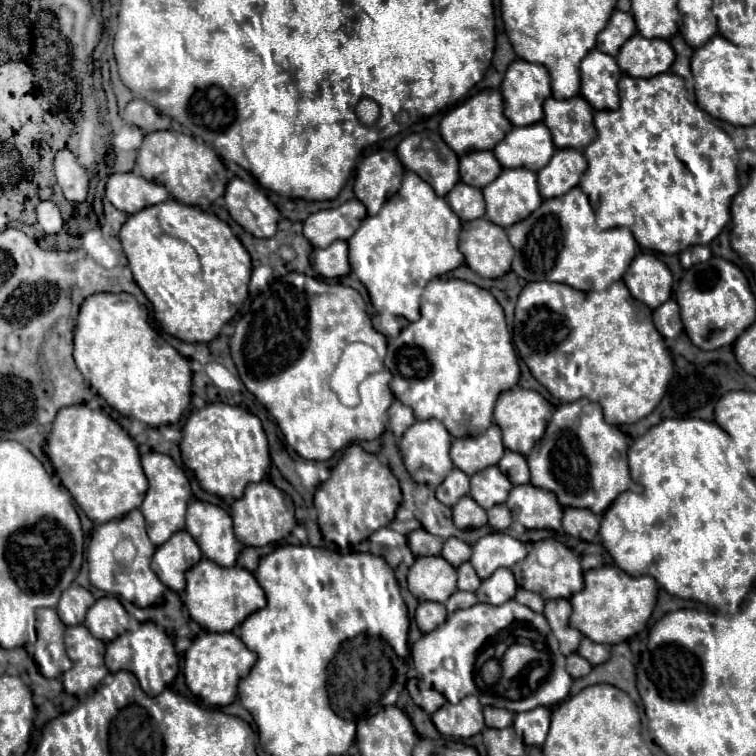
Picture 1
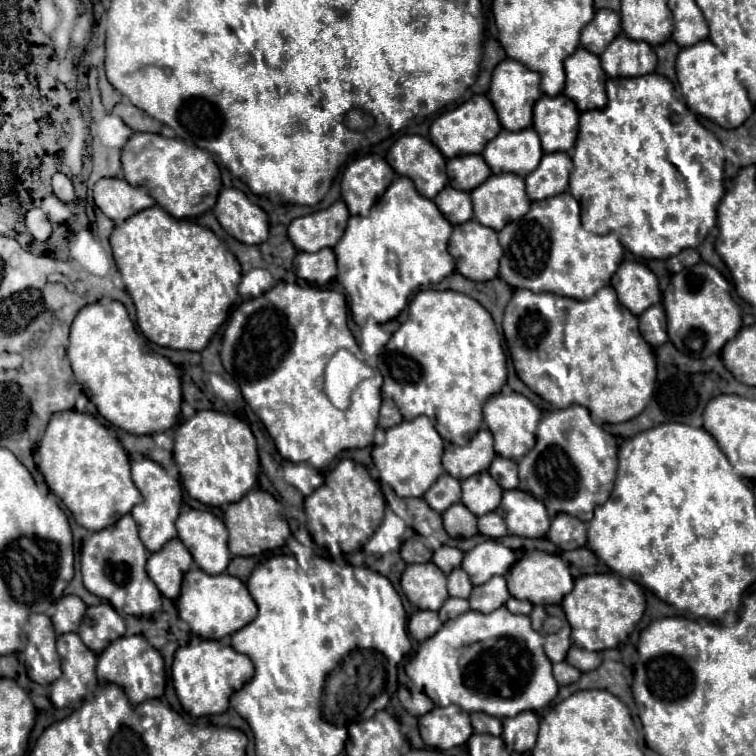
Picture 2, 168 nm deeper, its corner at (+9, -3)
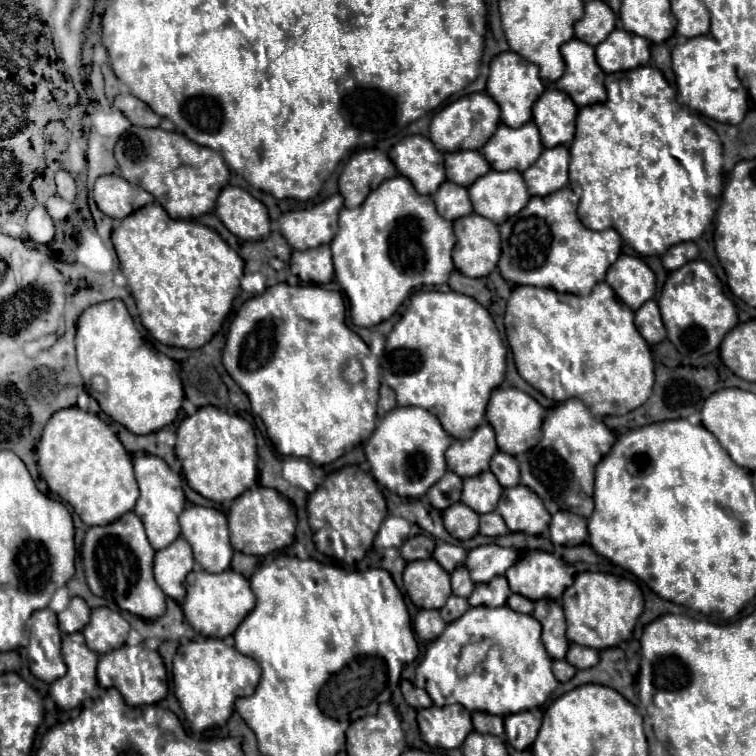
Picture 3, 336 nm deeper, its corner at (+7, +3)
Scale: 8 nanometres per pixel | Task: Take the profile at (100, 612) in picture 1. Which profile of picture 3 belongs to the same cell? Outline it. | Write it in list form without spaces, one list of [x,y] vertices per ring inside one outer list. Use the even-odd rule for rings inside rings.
[[[100,606],[94,608],[90,614],[90,622],[82,630],[86,638],[86,646],[94,648],[98,654],[106,654],[114,648],[120,648],[126,644],[130,632],[130,624],[114,610]]]

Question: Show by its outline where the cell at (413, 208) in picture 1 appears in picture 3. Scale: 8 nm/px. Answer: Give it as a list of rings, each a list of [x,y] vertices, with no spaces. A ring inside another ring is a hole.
[[[402,174],[384,180],[362,206],[344,208],[338,226],[340,230],[330,248],[336,280],[348,296],[350,316],[356,326],[372,328],[388,320],[410,290],[444,284],[454,270],[452,248],[456,236],[452,222],[442,220],[430,196],[414,192],[414,186]]]

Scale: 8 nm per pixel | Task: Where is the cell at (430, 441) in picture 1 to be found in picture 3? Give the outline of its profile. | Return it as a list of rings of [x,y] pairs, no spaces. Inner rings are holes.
[[[398,406],[380,420],[372,436],[364,442],[364,452],[370,462],[370,474],[378,484],[386,486],[402,498],[420,498],[444,476],[444,452],[448,446],[450,436],[444,432],[432,412],[418,406]]]

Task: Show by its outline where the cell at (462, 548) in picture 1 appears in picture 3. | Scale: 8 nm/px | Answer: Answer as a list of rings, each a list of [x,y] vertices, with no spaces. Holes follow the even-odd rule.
[[[438,542],[436,550],[434,550],[434,560],[446,570],[446,572],[454,572],[458,566],[464,564],[466,560],[466,550],[462,546],[456,544],[446,544],[446,542]]]

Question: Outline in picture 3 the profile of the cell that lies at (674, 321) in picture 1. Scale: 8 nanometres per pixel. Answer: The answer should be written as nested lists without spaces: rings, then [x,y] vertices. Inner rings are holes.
[[[648,300],[638,312],[636,312],[636,320],[634,320],[636,328],[640,330],[640,334],[644,336],[644,340],[654,346],[658,342],[662,342],[666,338],[666,328],[662,324],[660,318],[660,310],[656,300]]]

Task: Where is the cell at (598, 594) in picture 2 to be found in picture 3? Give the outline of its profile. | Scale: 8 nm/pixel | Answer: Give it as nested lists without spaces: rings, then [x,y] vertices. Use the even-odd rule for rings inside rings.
[[[582,572],[564,592],[562,608],[568,624],[568,640],[594,650],[604,650],[632,636],[634,624],[644,608],[644,596],[638,584],[628,578],[604,572]]]

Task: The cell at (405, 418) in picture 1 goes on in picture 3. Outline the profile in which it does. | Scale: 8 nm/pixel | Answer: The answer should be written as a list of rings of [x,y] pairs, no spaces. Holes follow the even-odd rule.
[[[382,384],[380,386],[380,400],[378,400],[378,416],[382,418],[386,412],[390,412],[390,408],[396,408],[396,406],[398,404],[396,404],[394,392],[386,384]]]

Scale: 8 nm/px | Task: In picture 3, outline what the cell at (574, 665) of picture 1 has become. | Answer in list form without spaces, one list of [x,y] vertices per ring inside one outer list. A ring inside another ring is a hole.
[[[554,660],[552,672],[554,672],[554,676],[556,676],[558,682],[568,682],[576,674],[576,668],[572,664],[568,664],[566,660]]]

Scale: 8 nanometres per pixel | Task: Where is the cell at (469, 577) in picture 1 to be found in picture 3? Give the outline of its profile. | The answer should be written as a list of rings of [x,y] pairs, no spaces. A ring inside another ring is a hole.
[[[456,568],[456,570],[452,572],[452,592],[454,592],[456,596],[468,598],[468,596],[472,594],[472,590],[474,590],[474,582],[470,580],[466,568]]]

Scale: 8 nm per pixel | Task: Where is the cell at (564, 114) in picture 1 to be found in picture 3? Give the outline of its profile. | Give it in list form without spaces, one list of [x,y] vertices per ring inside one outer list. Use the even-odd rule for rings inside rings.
[[[548,88],[534,104],[534,124],[540,130],[542,144],[546,148],[572,144],[576,114],[578,106],[570,100],[570,96],[566,96],[566,92]]]

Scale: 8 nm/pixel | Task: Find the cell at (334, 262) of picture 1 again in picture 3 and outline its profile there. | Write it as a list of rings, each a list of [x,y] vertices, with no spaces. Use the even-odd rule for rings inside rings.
[[[326,244],[304,250],[304,252],[292,252],[290,260],[290,270],[296,274],[302,282],[312,282],[312,284],[328,284],[334,276],[334,266],[332,266],[332,256],[330,248]]]

